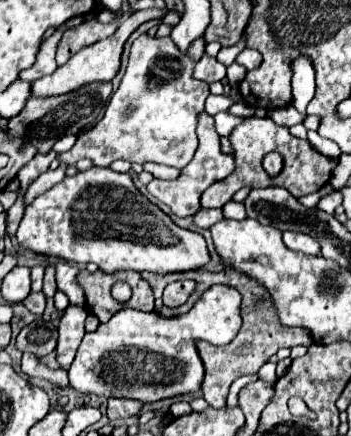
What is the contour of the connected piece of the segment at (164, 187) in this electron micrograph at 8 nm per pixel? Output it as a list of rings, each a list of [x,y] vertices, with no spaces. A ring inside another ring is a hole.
[[[203,113],[203,115],[199,117],[197,137],[199,137],[197,153],[195,153],[195,157],[191,159],[191,163],[181,169],[181,177],[177,177],[175,181],[153,179],[153,181],[147,185],[149,193],[151,193],[153,197],[157,197],[161,203],[165,203],[165,205],[171,209],[171,213],[177,215],[177,217],[191,217],[191,215],[195,215],[195,213],[199,211],[199,207],[201,207],[201,205],[199,205],[201,193],[203,193],[209,185],[213,185],[213,183],[225,179],[225,177],[235,169],[235,159],[233,159],[233,155],[229,157],[229,155],[223,155],[223,153],[221,153],[219,135],[217,135],[217,131],[215,131],[215,127],[213,127],[213,117],[211,117],[211,115]]]

